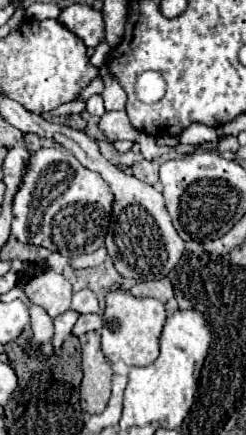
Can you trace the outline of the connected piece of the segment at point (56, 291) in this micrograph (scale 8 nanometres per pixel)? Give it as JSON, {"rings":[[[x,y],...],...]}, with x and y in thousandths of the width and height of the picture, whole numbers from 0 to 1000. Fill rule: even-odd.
{"rings":[[[183,623],[175,632],[126,641],[93,660],[93,669],[134,697],[167,701],[207,729],[232,729],[240,720],[289,710],[297,660],[256,632],[224,623]]]}

